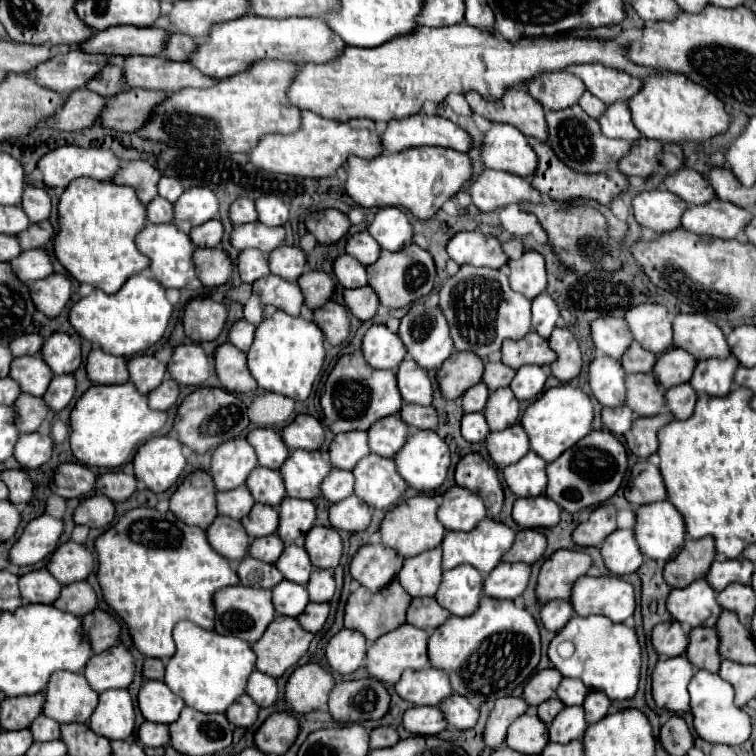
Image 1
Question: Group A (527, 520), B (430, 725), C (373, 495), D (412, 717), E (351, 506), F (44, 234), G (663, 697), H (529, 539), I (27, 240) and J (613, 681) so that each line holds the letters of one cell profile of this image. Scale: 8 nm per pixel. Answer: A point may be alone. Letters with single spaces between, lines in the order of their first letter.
A
B D
C
E
F I
G
H
J

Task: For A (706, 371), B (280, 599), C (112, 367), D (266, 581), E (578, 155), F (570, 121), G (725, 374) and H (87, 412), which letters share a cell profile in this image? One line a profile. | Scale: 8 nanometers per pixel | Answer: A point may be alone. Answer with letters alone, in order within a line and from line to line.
A G
B
C
D
E F
H

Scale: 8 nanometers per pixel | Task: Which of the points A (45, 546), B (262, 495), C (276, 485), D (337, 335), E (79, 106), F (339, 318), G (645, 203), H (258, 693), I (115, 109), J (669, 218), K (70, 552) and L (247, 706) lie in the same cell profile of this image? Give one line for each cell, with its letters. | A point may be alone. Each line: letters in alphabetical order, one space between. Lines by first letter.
A
B C
D F
E
G J
H
I
K
L

